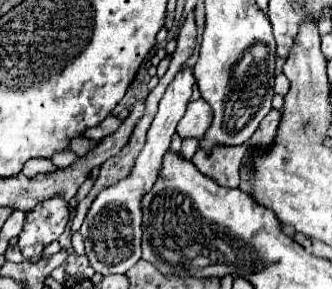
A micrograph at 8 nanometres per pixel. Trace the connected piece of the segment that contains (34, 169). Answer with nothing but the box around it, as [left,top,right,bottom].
[22,159,58,177]

